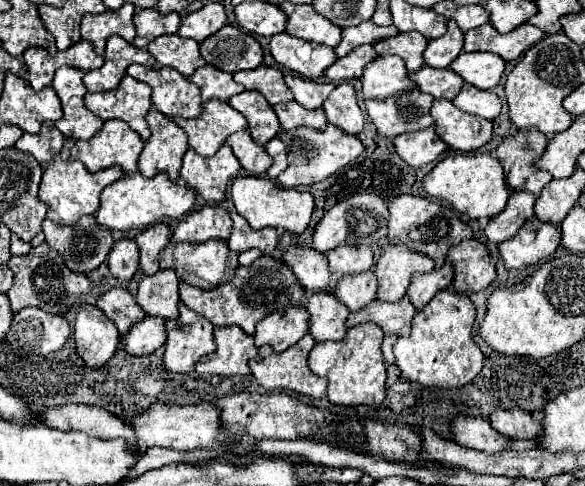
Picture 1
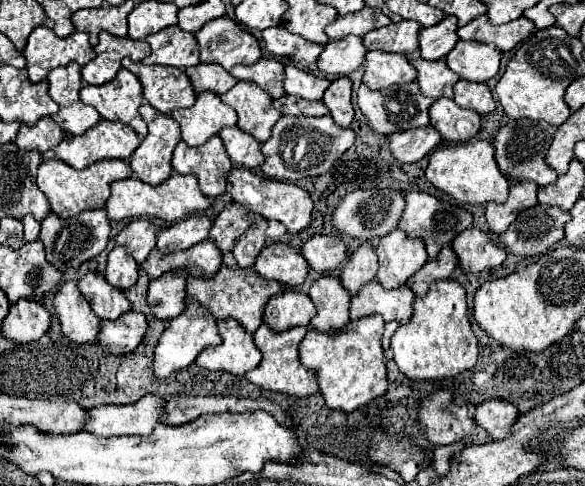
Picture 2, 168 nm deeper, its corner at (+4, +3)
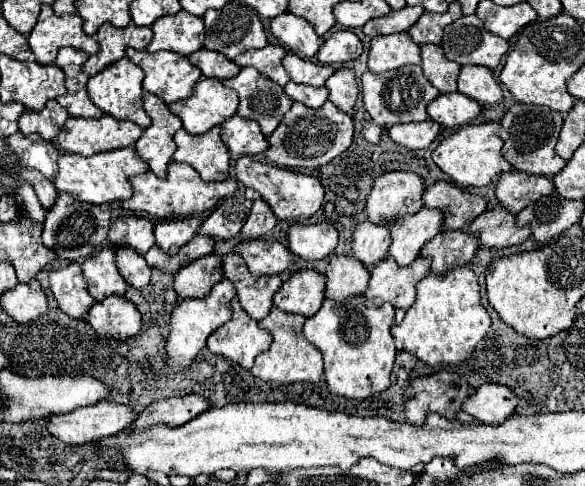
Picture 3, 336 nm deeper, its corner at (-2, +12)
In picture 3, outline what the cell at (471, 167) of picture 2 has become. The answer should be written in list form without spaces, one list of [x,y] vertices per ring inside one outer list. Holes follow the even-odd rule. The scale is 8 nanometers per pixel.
[[[497,122],[467,124],[461,130],[457,130],[455,134],[451,134],[449,138],[445,138],[443,142],[439,142],[439,146],[433,150],[431,158],[447,176],[451,176],[463,188],[487,186],[497,176],[511,172],[511,164],[507,164],[507,160],[501,154],[503,142],[501,142],[499,130],[501,130],[501,126]]]

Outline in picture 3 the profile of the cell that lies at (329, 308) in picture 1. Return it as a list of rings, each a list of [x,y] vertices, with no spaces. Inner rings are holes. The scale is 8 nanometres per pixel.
[[[331,256],[325,276],[325,298],[337,302],[363,294],[369,284],[369,270],[351,256]]]

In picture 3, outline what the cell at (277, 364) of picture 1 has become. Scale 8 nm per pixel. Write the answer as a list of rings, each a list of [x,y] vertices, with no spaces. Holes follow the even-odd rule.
[[[271,308],[269,316],[259,320],[259,326],[273,336],[271,348],[255,358],[251,372],[267,382],[279,384],[295,384],[295,382],[319,382],[323,376],[323,358],[321,352],[303,338],[303,324],[305,318],[299,314],[289,314],[279,308]]]

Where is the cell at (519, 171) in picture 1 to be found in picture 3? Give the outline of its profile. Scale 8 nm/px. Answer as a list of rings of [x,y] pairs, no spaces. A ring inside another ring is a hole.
[[[513,104],[501,120],[501,140],[503,140],[503,158],[521,172],[537,176],[555,176],[561,172],[565,162],[555,154],[557,136],[563,126],[563,116],[549,108],[535,108],[531,104]]]

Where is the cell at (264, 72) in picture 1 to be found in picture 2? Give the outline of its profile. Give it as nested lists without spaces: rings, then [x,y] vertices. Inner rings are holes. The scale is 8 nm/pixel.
[[[259,59],[255,65],[237,65],[229,71],[235,79],[247,79],[257,83],[273,99],[285,95],[283,91],[283,65],[277,59]]]

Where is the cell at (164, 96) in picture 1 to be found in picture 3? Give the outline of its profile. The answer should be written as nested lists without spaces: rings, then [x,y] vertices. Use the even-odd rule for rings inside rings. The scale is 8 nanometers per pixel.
[[[127,48],[127,56],[145,72],[143,90],[161,96],[165,104],[187,100],[201,78],[199,68],[195,68],[187,58],[175,52],[151,54],[147,50],[139,52]]]

